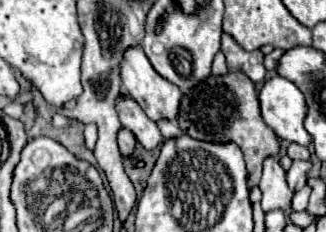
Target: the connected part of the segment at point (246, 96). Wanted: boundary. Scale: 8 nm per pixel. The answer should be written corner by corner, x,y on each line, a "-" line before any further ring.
228,72
226,76
210,76
196,88
184,94
180,102
178,124
184,134
206,140
206,142
234,142
240,146
246,170
248,170
248,186
254,188
262,176
262,162
268,156
280,154
280,142
272,128
260,116
260,104
256,96
254,82
240,72

